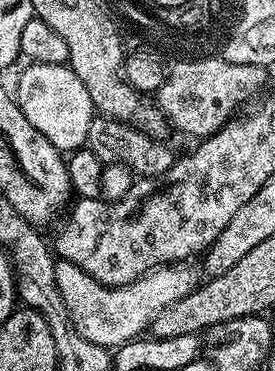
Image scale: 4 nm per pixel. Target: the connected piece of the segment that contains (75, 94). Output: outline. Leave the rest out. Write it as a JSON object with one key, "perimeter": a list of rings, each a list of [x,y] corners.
{"perimeter":[[[35,62],[25,67],[18,78],[16,99],[26,120],[59,148],[61,153],[83,149],[87,145],[90,124],[96,117],[96,109],[85,84],[67,64]]]}

